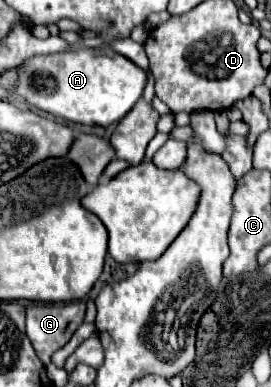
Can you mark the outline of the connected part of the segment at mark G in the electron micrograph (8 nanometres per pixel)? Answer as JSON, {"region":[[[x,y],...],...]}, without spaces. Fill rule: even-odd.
{"region":[[[85,302],[37,304],[27,308],[27,336],[43,364],[71,340],[83,318]]]}

